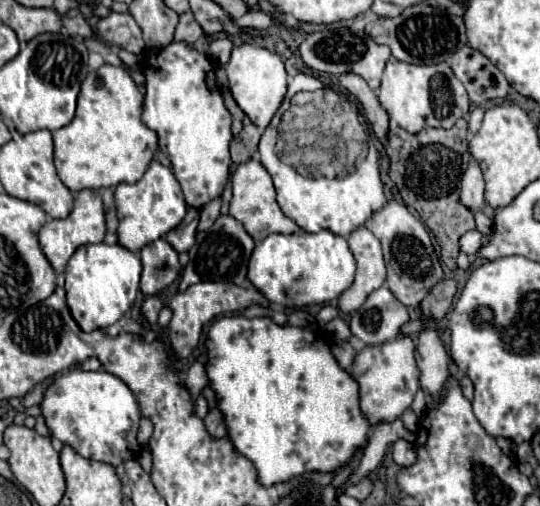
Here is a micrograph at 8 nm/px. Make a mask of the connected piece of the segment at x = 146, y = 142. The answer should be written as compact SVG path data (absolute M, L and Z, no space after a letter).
M111 64L101 66L99 70L91 70L85 82L81 84L81 92L77 98L77 112L71 124L53 132L55 142L55 168L61 182L71 190L79 192L83 188L109 188L117 184L135 184L147 170L157 150L157 134L149 130L141 116L143 116L143 102L145 96L129 76L125 68L117 68Z

